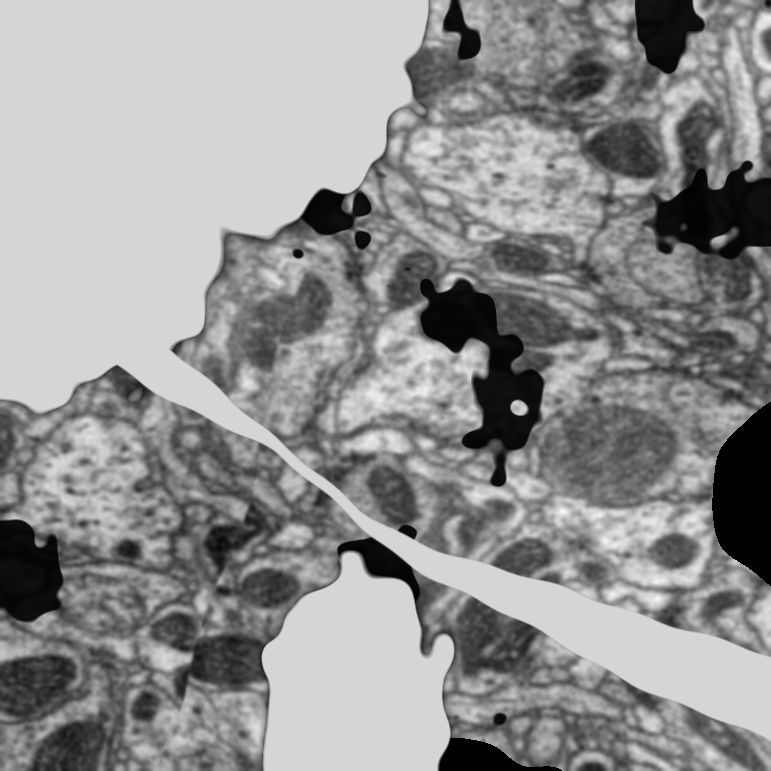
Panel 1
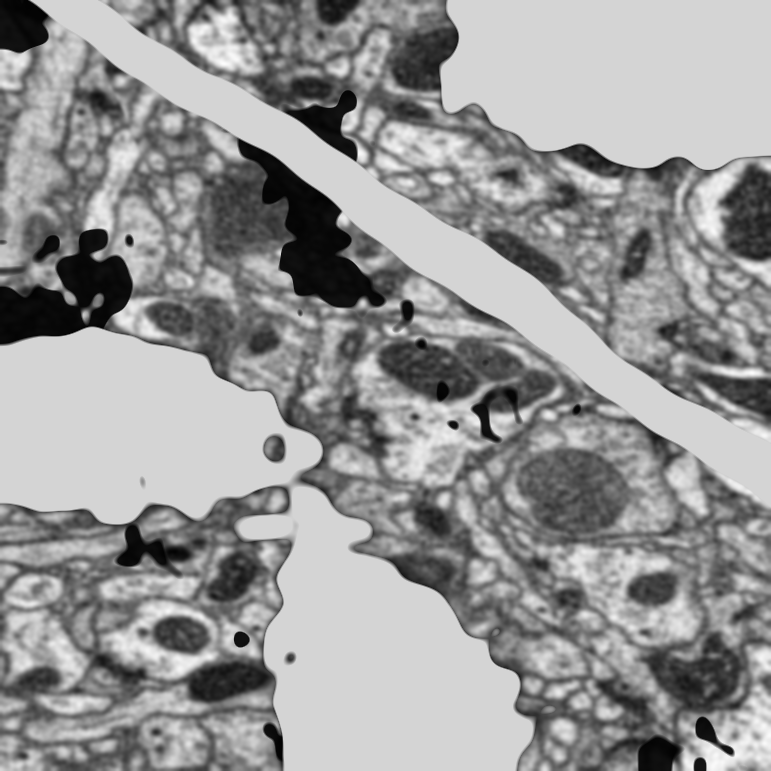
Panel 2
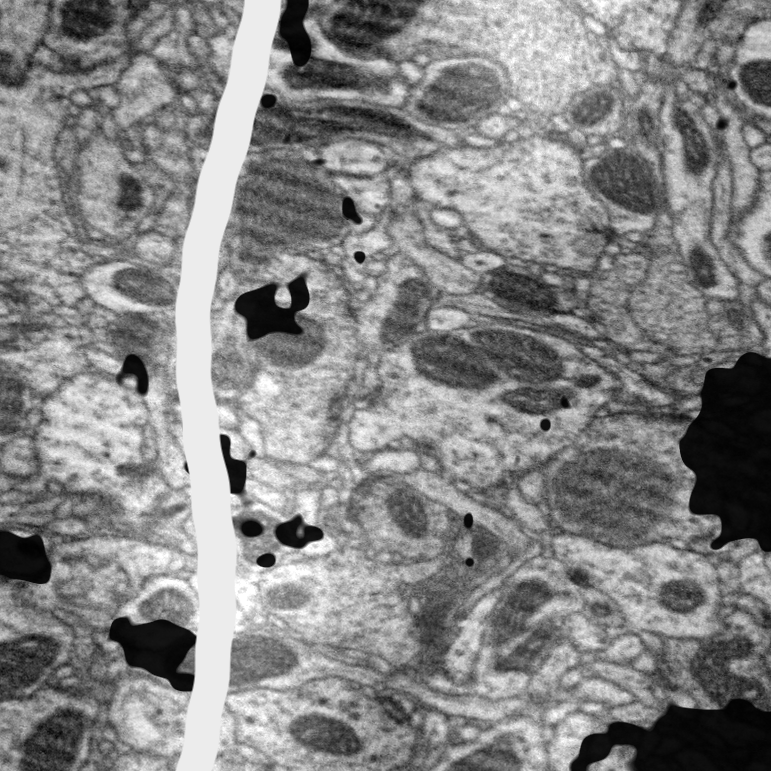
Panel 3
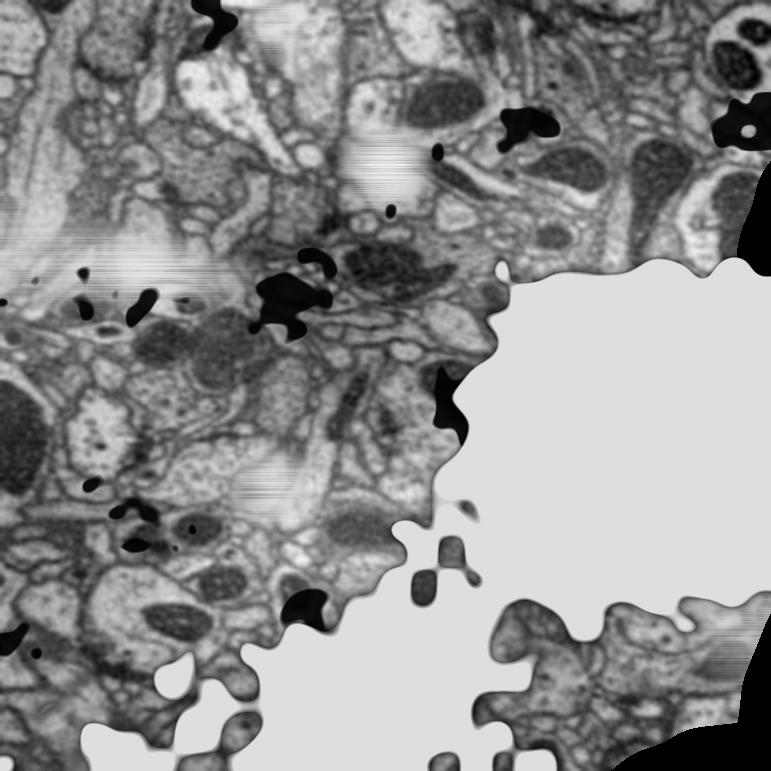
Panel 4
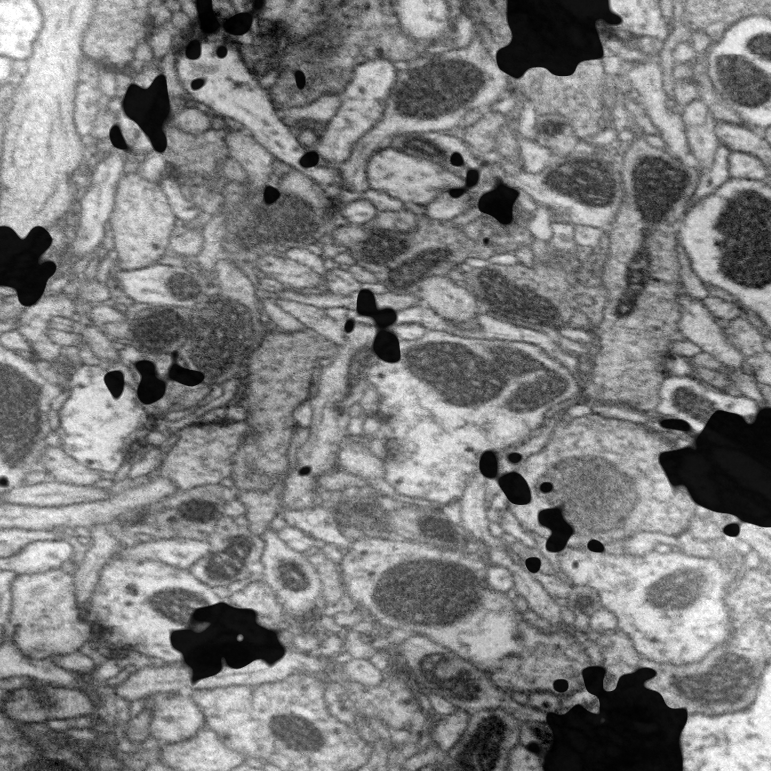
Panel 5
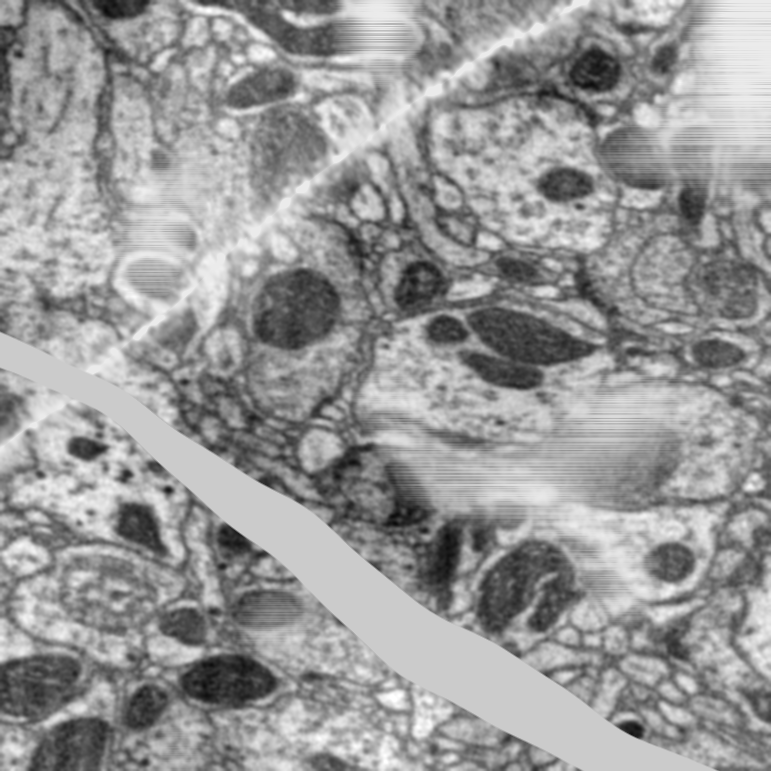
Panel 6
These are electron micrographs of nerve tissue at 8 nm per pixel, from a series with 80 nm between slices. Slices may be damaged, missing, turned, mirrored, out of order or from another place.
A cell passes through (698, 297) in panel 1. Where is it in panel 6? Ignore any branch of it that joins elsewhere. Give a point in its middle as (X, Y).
(660, 272)

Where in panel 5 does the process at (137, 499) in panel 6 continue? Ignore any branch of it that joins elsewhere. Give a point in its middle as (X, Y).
(101, 424)

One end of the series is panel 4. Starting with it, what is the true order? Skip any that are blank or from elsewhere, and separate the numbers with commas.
4, 5, 2, 3, 1, 6

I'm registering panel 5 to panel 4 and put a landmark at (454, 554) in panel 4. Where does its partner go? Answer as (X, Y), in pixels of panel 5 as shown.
(452, 538)

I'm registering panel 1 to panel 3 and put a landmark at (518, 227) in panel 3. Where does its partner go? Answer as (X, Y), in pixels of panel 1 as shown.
(510, 201)

